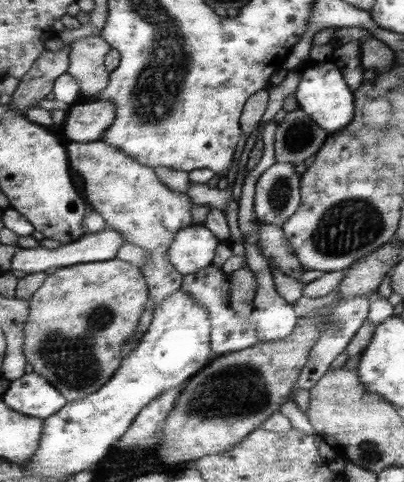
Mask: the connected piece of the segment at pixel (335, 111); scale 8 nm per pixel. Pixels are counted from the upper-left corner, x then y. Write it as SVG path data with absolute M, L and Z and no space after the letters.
M333 56L323 62L308 61L306 64L308 64L308 67L304 69L302 81L295 93L298 108L302 108L309 116L312 116L313 120L322 129L326 129L329 135L346 129L354 121L356 115L355 90L346 83L344 74L336 66L336 60Z

